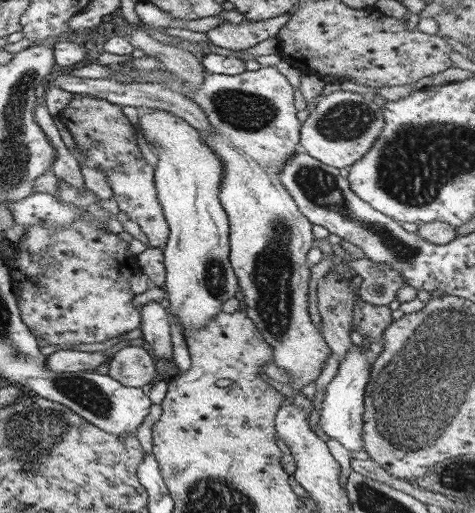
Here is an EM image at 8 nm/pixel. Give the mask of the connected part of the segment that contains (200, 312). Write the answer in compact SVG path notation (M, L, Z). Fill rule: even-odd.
M148 108L137 115L138 127L144 134L145 141L157 143L151 149L156 156L156 166L153 167L153 182L162 208L164 219L169 227L169 234L163 247L163 264L165 269L164 288L168 292L170 307L168 313L180 320L183 338L188 330L203 328L219 311L220 305L226 299L233 297L237 287L235 273L229 262L229 219L224 209L218 203L219 185L223 176L222 162L199 136L199 133L189 123L177 115L167 111Z

